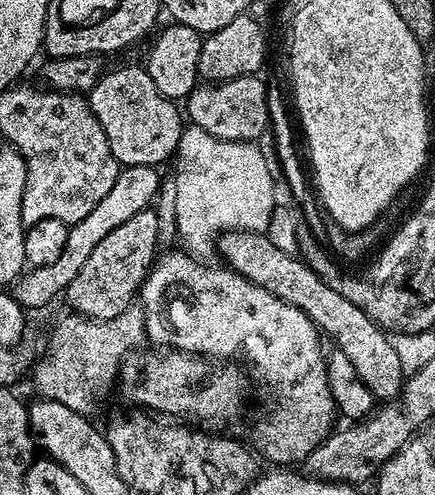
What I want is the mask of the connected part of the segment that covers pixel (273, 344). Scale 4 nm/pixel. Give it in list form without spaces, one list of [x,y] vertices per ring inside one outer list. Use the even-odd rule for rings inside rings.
[[[176,248],[177,250],[169,250],[158,253],[153,259],[152,266],[149,267],[149,272],[145,276],[144,282],[141,283],[139,291],[139,307],[145,314],[145,337],[149,342],[153,341],[157,348],[172,348],[179,351],[184,351],[187,354],[196,354],[198,356],[208,356],[213,360],[233,360],[236,356],[237,350],[241,354],[245,354],[245,358],[249,361],[249,366],[253,369],[253,374],[257,377],[259,385],[265,389],[265,398],[269,403],[265,406],[265,415],[258,420],[253,426],[253,442],[252,445],[257,445],[256,453],[262,459],[270,458],[273,464],[301,464],[304,463],[305,457],[311,452],[315,452],[315,448],[321,441],[328,438],[335,429],[333,423],[333,414],[335,418],[335,403],[333,400],[333,393],[329,387],[327,380],[327,368],[325,367],[325,359],[327,357],[326,351],[321,351],[321,342],[323,343],[322,335],[319,333],[317,325],[309,317],[305,315],[299,308],[295,308],[291,304],[284,302],[279,296],[273,295],[265,287],[256,286],[255,283],[249,282],[241,274],[230,268],[222,268],[220,270],[217,266],[205,266],[204,261],[198,260],[192,254],[186,252],[184,249]]]

